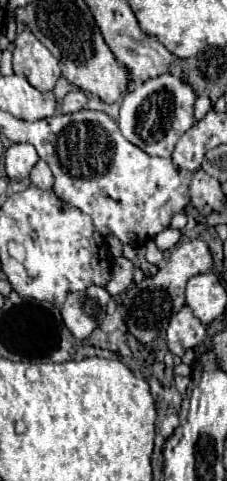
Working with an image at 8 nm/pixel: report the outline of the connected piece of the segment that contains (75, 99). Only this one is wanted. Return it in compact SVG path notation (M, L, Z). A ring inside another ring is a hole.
M72 90L62 100L62 112L64 114L72 114L72 112L84 108L86 102L88 102L88 98L86 98L86 94L82 90Z

